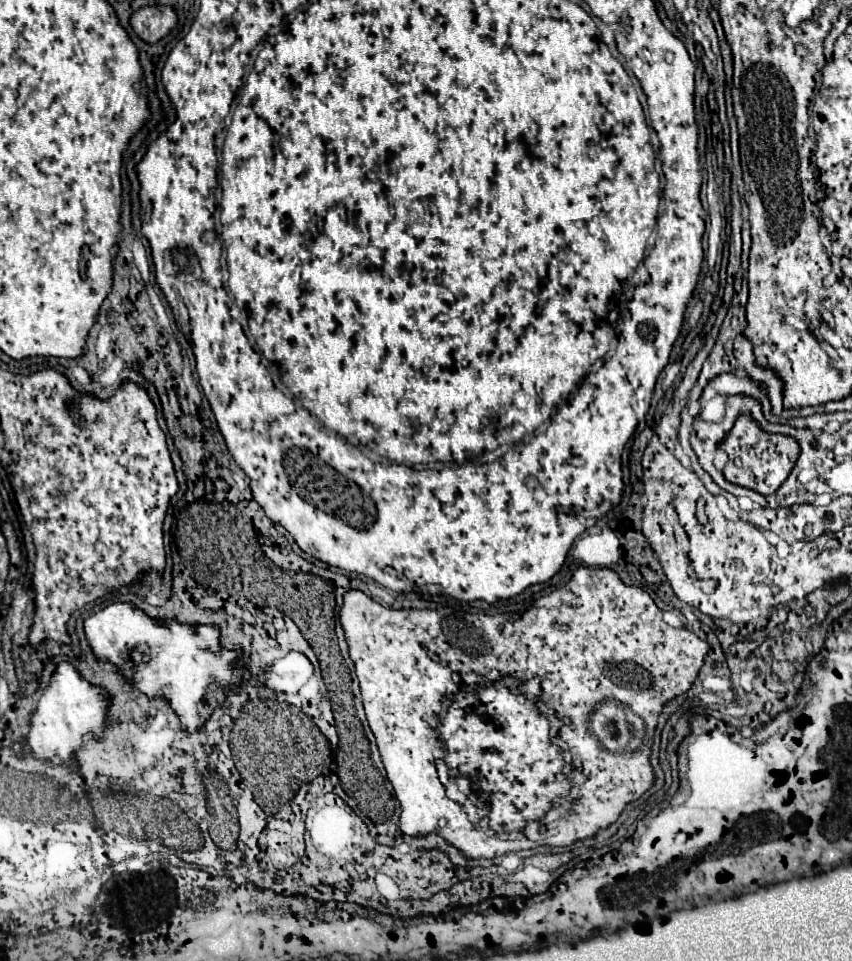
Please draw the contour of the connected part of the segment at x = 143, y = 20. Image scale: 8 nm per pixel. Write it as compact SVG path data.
M146 6L134 12L130 24L144 42L156 42L178 24L178 14L172 6Z

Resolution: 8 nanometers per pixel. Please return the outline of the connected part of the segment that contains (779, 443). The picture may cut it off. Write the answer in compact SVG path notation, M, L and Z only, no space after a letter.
M750 414L738 416L732 430L720 440L718 446L728 454L728 464L722 470L724 478L732 484L756 490L758 494L774 494L786 482L800 456L800 444L796 438L764 432L760 424L750 418Z

